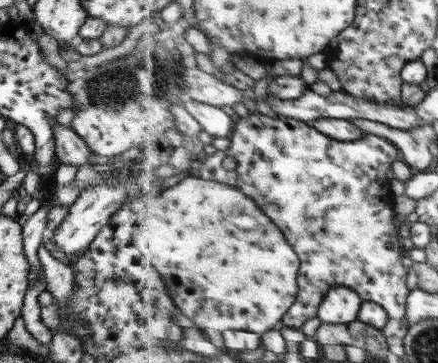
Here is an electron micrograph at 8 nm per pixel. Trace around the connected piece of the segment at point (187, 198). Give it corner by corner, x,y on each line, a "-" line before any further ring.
186,178
180,184
176,184
174,188
166,188
163,192
164,194
160,198
156,198
156,202
154,202
154,212
152,212
152,202
146,202
146,212
142,212
146,216
142,216
142,220
140,220
140,222
146,222
146,230
152,230
152,225
154,225
154,230
158,232
158,236
156,234
154,236
152,234
135,236
134,234
133,244
136,245
140,252
143,250
154,251
153,256
146,256
146,258
142,256
141,262
153,264
157,268
164,283
167,284
171,298
175,300
176,307
190,320
194,321
195,326
199,329
210,328
220,331
221,334
226,330
246,330
247,332
262,334
262,336
275,330
276,326
282,322
282,318
286,316
286,312
290,310
290,306
296,302
296,296
298,296
298,272
301,268
299,254
294,252
294,248
286,242
282,230
260,210
260,206
250,196
246,196
244,192
240,192
234,186
226,186
226,184
220,184
220,182
206,182
202,178

